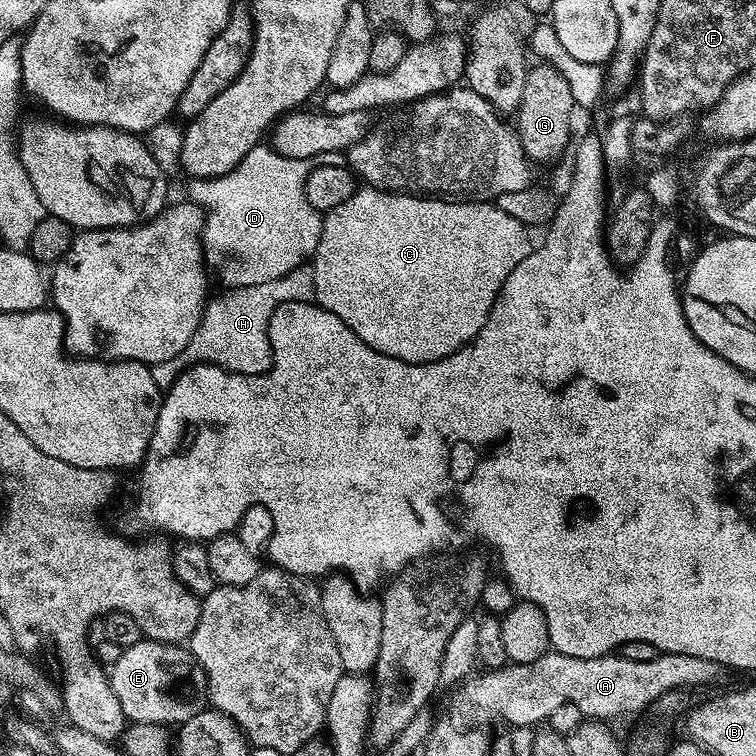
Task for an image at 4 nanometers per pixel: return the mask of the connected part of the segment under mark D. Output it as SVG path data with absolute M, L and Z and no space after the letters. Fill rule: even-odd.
M274 150L260 151L246 154L234 174L213 180L193 179L188 188L187 199L200 205L206 213L202 233L205 265L215 279L217 276L224 283L225 289L258 286L258 282L274 282L274 278L290 274L290 270L311 261L322 234L324 216L306 202L304 189L306 178L314 166L313 161L288 158Z

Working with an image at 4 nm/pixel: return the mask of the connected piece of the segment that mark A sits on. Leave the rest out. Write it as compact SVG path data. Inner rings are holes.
M550 650L529 664L509 663L496 671L484 670L458 684L452 696L456 712L466 719L486 726L490 720L505 720L508 726L536 726L548 722L563 704L573 704L585 717L611 721L611 716L638 712L655 705L660 697L682 688L699 689L722 673L721 665L690 654L661 652L650 662L634 662L619 654L598 658L570 658L570 654ZM539 720L544 720L540 721Z

